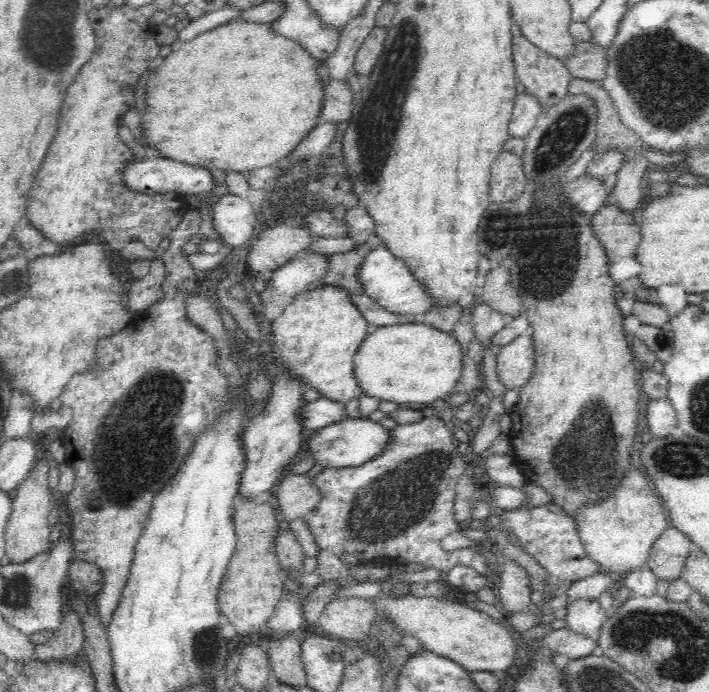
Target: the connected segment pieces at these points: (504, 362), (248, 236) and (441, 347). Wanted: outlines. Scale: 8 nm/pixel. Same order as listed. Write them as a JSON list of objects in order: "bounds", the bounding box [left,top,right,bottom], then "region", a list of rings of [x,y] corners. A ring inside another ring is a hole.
[{"bounds":[495,333,534,390],"region":[[[524,333],[504,343],[495,356],[495,371],[499,381],[507,389],[517,390],[530,378],[534,355],[533,340]]]},{"bounds":[212,194,260,249],"region":[[[226,194],[214,205],[213,212],[212,225],[226,249],[244,247],[251,241],[260,216],[247,199]]]},{"bounds":[353,323,462,405],"region":[[[421,323],[378,327],[366,335],[354,353],[353,373],[366,396],[396,402],[434,405],[456,384],[462,372],[458,342],[448,333]]]}]

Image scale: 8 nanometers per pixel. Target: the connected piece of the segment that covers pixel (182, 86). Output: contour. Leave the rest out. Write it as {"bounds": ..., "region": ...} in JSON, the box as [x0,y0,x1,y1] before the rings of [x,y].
{"bounds":[140,20,324,172],"region":[[[230,20],[223,26],[218,26],[209,31],[200,33],[191,41],[181,42],[175,46],[172,52],[164,57],[163,64],[154,69],[150,74],[147,85],[145,86],[144,100],[145,107],[140,112],[140,132],[141,142],[146,144],[149,153],[158,156],[189,164],[190,166],[199,166],[206,170],[224,170],[228,172],[244,172],[244,170],[253,170],[264,166],[272,166],[280,159],[285,158],[288,151],[291,151],[318,122],[321,109],[322,93],[324,86],[316,74],[316,64],[318,60],[312,58],[295,40],[288,40],[284,36],[274,34],[268,23],[242,23],[238,20]]]}

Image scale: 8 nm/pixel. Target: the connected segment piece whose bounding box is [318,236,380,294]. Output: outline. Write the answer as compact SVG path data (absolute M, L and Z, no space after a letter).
M372 236L368 242L356 245L346 252L327 256L327 269L318 280L320 286L333 286L343 288L348 293L363 293L363 288L357 279L357 270L364 257L374 247L380 244L376 236Z

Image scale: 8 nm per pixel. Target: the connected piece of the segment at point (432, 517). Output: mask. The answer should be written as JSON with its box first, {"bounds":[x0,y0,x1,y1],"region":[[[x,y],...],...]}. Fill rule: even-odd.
{"bounds":[303,411,474,588],"region":[[[429,411],[422,423],[398,425],[390,430],[390,440],[384,452],[368,463],[355,467],[323,469],[312,478],[312,487],[320,493],[320,500],[303,516],[303,521],[320,549],[316,554],[318,565],[313,571],[320,577],[319,584],[330,580],[341,588],[360,584],[352,575],[353,565],[341,558],[346,555],[358,559],[356,567],[368,564],[387,567],[421,564],[423,567],[436,568],[441,573],[447,573],[458,564],[474,564],[474,560],[464,560],[462,552],[458,550],[444,552],[440,543],[442,538],[462,527],[454,520],[454,488],[458,478],[464,474],[469,458],[456,452],[451,440],[453,435],[453,430],[446,428],[436,412]]]}

